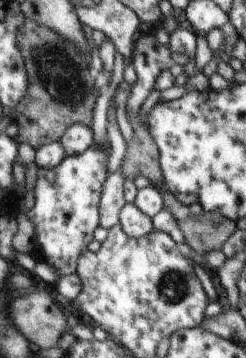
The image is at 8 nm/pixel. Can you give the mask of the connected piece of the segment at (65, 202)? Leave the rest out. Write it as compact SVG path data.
M92 144L82 154L61 160L55 169L39 168L38 179L35 185L35 204L25 214L31 219L35 227L35 237L38 248L43 254L44 261L57 269L60 277L76 271L78 259L87 251L87 245L93 241L93 232L100 226L99 204L103 182L107 177L107 161L109 152L104 152Z

